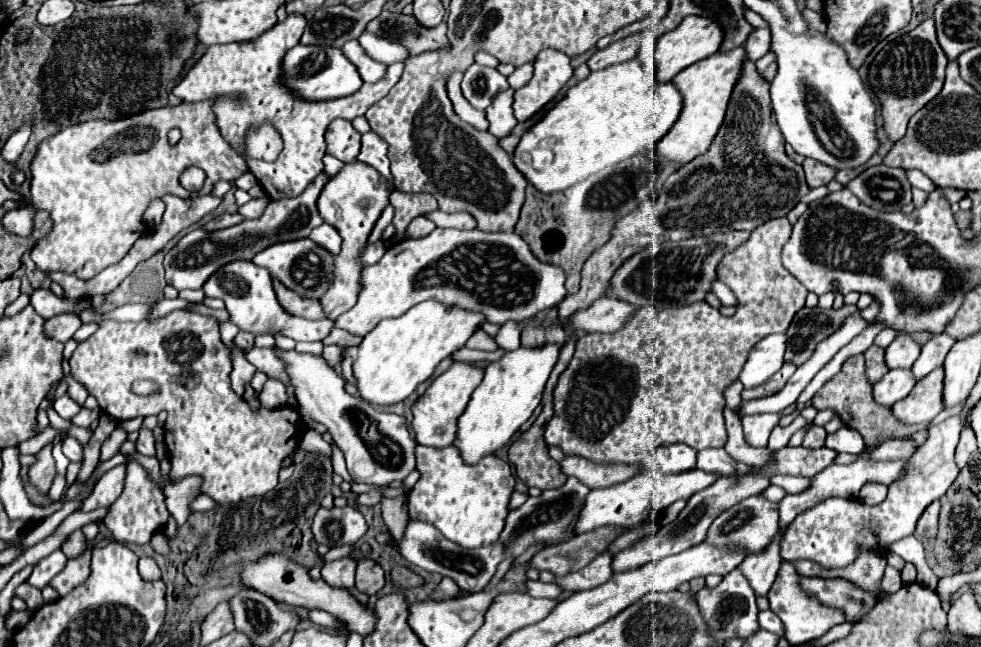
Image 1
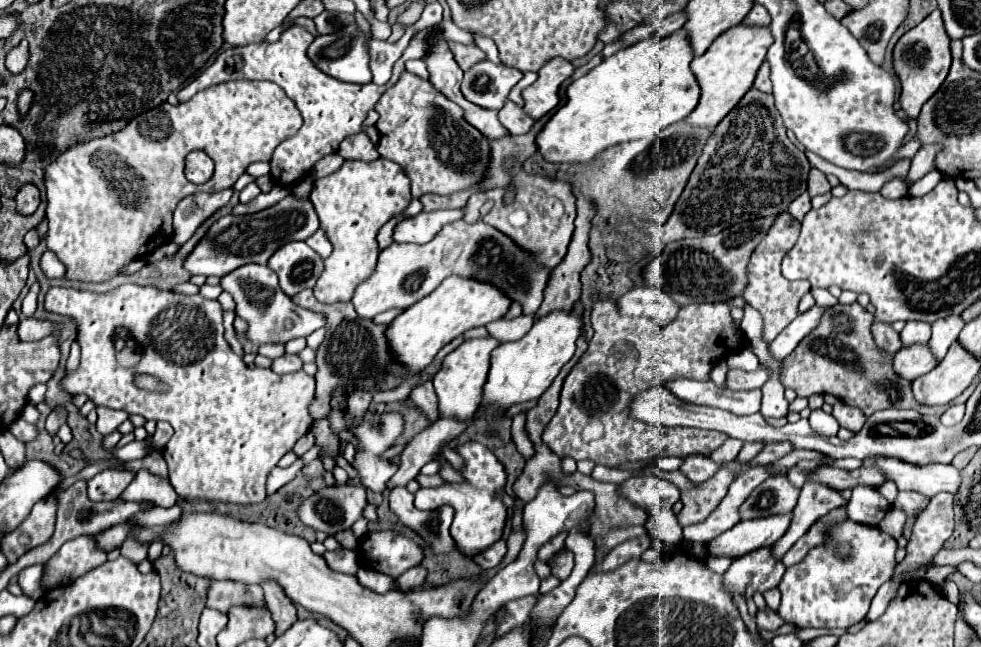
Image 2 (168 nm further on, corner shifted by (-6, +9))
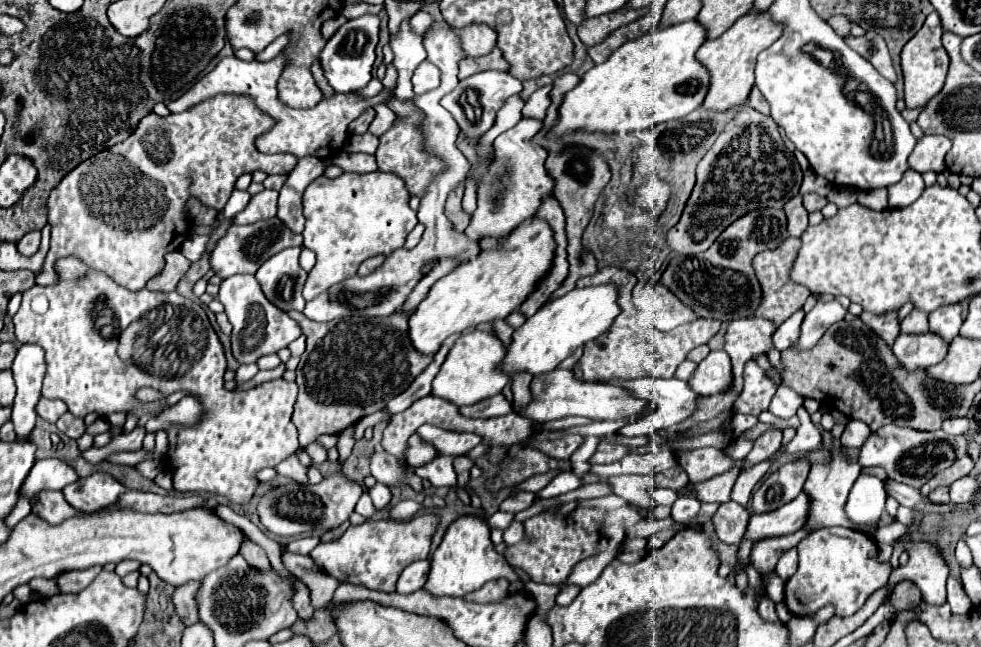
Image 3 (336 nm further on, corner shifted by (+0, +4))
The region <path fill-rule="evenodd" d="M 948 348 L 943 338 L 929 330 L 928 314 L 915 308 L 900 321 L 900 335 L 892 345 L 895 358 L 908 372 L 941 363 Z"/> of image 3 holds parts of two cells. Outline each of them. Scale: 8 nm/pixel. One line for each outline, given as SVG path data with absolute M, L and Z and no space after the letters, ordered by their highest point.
M915 308L900 321L900 332L903 334L923 334L928 330L928 314Z
M931 330L923 334L903 334L892 345L893 354L908 372L927 370L941 363L948 353L949 344Z

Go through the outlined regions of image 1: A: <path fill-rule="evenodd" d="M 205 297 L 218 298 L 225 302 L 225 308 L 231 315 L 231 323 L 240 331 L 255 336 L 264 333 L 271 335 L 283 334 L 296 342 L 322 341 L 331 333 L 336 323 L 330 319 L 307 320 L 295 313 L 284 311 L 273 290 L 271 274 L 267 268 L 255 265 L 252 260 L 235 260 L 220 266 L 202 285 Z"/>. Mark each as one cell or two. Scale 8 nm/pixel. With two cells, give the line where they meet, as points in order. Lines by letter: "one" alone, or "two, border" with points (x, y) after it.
A: one

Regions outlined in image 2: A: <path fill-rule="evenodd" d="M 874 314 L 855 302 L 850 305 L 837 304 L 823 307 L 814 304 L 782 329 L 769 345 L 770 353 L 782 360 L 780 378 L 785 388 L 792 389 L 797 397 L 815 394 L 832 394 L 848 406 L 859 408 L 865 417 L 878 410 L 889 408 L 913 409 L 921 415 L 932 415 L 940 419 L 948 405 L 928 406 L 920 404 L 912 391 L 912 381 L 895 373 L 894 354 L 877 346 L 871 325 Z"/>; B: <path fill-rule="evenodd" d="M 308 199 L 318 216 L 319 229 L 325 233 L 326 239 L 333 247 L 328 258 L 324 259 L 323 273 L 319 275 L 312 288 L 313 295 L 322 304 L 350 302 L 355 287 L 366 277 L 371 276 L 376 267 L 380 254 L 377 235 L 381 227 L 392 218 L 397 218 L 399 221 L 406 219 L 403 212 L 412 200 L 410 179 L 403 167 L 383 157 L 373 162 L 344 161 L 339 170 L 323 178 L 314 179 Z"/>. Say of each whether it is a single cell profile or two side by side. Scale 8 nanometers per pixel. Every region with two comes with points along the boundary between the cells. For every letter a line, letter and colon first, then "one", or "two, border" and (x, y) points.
A: two, border (828, 307), (822, 314), (816, 328), (782, 360)
B: one

